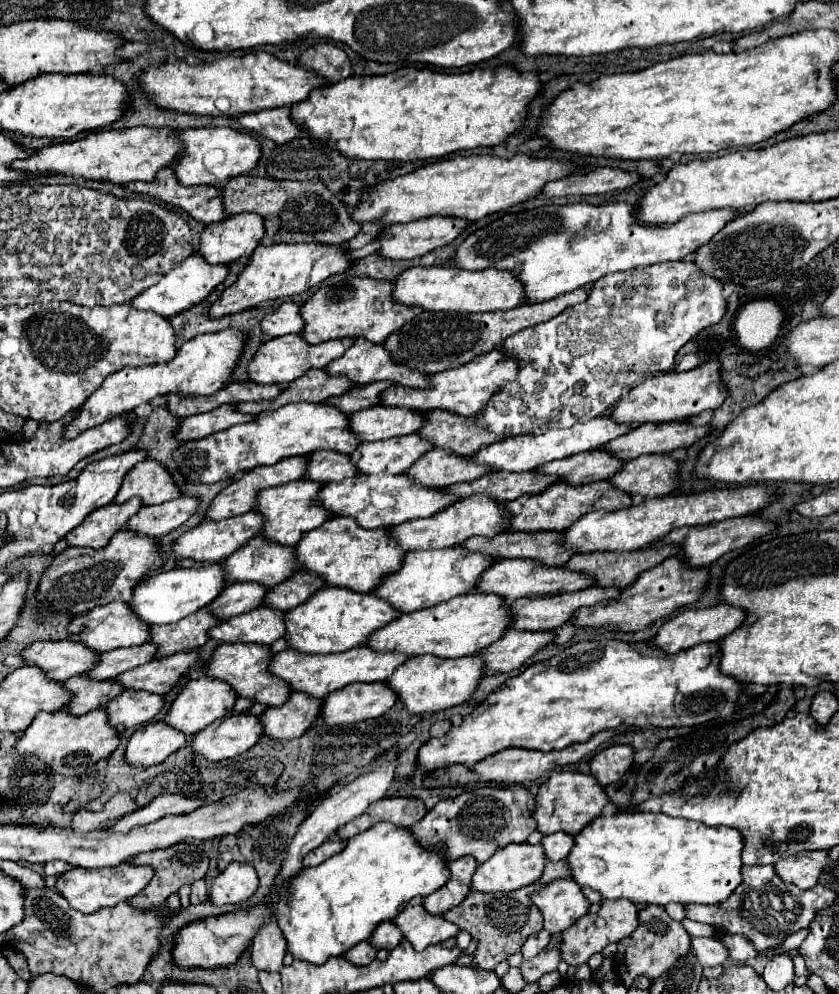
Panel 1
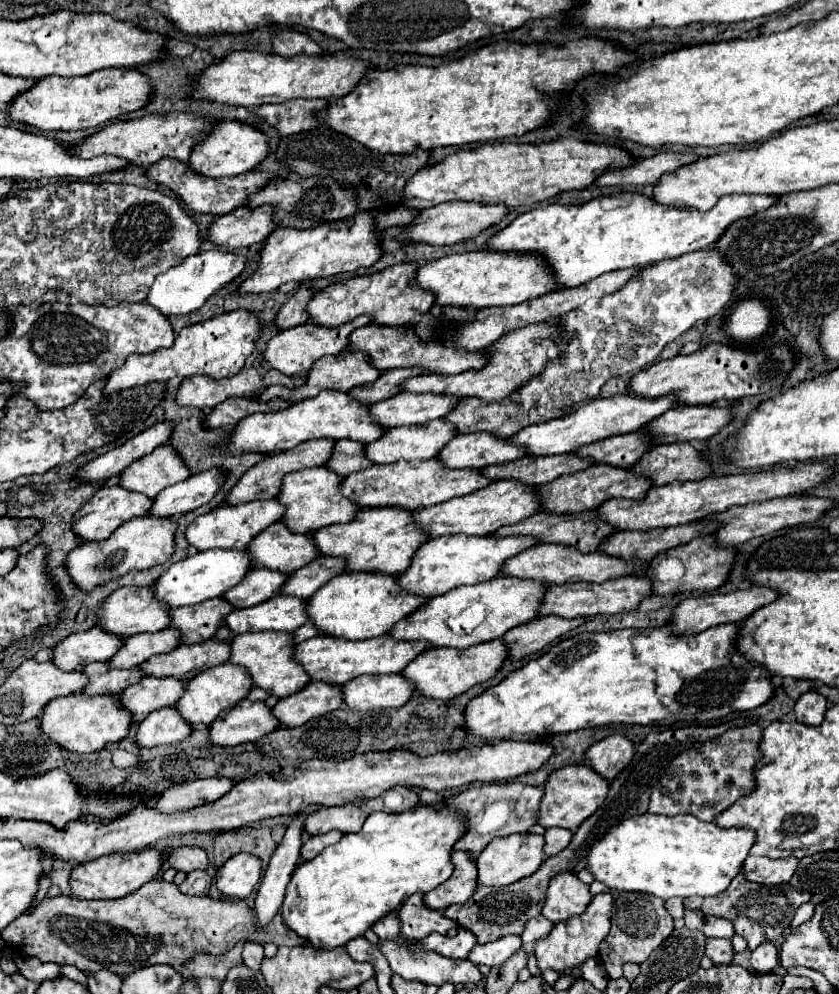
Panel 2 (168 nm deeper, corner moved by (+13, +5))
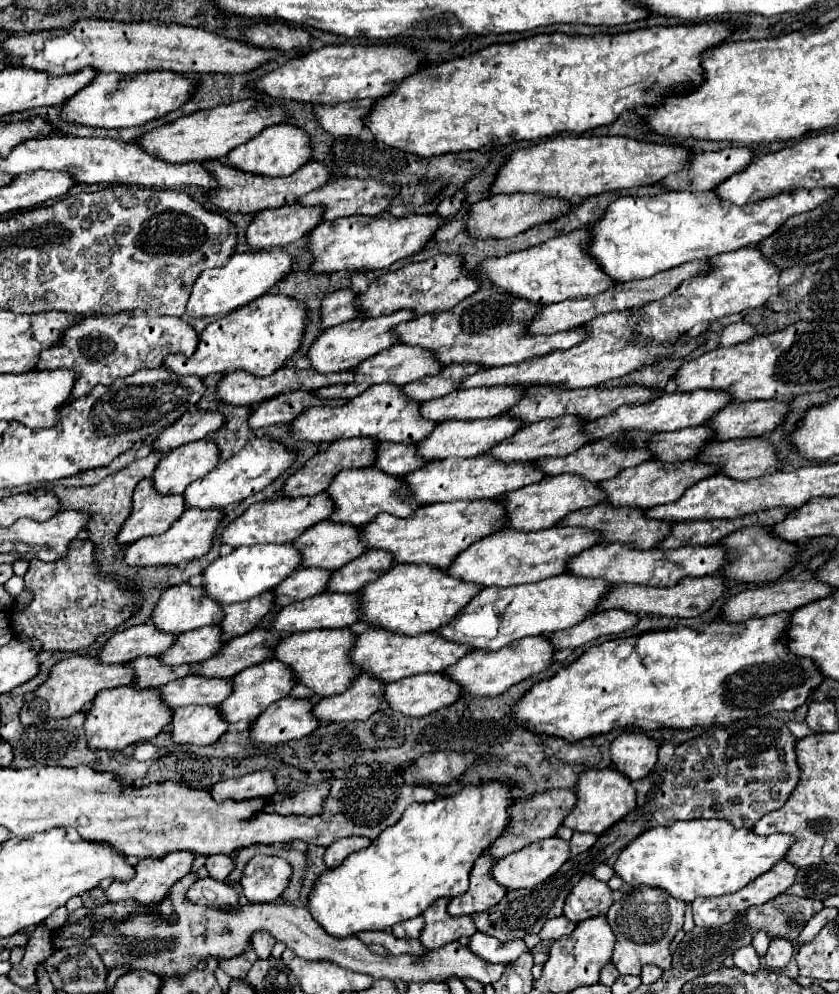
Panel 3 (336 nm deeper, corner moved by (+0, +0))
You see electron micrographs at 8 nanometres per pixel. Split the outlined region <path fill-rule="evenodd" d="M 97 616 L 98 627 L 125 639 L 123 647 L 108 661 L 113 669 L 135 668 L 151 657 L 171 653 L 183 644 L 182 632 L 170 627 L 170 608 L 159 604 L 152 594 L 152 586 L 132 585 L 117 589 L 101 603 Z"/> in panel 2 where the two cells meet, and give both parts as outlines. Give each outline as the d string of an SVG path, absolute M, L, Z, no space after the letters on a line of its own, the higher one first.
M132 585L117 589L101 603L97 616L98 627L124 639L138 633L156 633L171 625L170 608L159 604L152 594L152 586Z
M170 626L162 631L156 631L156 633L138 633L137 635L131 635L131 637L125 638L123 647L108 661L108 664L113 669L132 669L142 665L155 655L171 653L171 651L175 651L182 644L182 632Z

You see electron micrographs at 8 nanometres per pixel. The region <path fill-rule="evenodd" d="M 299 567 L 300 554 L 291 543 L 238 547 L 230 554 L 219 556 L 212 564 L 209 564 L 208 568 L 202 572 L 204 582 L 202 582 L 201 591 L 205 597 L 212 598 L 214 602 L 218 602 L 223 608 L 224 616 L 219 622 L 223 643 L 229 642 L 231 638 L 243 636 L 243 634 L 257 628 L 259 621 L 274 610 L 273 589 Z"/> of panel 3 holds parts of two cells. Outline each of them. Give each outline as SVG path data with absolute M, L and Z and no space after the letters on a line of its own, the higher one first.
M291 543L286 544L263 544L257 546L238 547L226 554L219 556L208 565L208 568L202 572L204 582L201 585L201 591L207 598L212 598L214 602L220 605L231 605L238 602L245 602L260 596L264 592L273 591L273 589L285 580L289 574L300 567L300 554Z
M269 591L245 602L221 605L224 616L219 622L219 628L223 643L257 628L259 621L274 610L273 600L273 591Z

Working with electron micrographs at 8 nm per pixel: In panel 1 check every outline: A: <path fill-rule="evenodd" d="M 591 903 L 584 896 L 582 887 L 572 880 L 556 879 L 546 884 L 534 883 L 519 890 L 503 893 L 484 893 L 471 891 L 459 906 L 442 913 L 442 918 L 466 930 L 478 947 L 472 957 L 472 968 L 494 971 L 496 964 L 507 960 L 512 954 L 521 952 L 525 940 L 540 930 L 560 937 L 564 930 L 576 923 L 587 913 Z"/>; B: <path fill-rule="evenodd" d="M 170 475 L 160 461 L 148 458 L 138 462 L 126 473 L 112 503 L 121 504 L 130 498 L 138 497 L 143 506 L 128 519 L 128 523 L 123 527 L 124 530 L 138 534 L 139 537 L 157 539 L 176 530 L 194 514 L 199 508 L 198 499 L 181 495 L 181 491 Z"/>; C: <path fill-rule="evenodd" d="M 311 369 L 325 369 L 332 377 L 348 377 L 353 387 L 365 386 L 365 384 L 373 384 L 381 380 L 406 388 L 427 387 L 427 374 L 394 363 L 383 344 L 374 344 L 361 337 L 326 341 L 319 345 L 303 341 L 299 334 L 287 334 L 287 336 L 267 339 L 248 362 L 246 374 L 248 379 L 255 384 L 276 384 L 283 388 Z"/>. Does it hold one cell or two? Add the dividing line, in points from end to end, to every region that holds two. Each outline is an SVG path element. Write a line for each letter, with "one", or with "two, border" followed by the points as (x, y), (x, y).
A: two, border (543, 885), (529, 896), (529, 899), (541, 914), (543, 928)
B: two, border (181, 495), (162, 503), (143, 505)
C: two, border (354, 339), (351, 346), (342, 355), (335, 358), (324, 368)

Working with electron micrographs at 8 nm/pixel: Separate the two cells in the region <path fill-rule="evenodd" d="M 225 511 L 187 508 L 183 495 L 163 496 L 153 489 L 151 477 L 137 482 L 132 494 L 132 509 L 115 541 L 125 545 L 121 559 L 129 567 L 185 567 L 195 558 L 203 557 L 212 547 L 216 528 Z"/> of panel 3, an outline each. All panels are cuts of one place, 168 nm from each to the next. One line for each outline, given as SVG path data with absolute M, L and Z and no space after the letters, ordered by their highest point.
M151 477L144 478L134 487L132 509L117 531L115 541L127 545L142 537L160 535L186 509L183 495L158 494L153 489Z
M187 508L168 530L157 536L146 536L125 545L121 559L129 567L185 567L195 558L203 557L212 547L216 528L223 519L225 511Z

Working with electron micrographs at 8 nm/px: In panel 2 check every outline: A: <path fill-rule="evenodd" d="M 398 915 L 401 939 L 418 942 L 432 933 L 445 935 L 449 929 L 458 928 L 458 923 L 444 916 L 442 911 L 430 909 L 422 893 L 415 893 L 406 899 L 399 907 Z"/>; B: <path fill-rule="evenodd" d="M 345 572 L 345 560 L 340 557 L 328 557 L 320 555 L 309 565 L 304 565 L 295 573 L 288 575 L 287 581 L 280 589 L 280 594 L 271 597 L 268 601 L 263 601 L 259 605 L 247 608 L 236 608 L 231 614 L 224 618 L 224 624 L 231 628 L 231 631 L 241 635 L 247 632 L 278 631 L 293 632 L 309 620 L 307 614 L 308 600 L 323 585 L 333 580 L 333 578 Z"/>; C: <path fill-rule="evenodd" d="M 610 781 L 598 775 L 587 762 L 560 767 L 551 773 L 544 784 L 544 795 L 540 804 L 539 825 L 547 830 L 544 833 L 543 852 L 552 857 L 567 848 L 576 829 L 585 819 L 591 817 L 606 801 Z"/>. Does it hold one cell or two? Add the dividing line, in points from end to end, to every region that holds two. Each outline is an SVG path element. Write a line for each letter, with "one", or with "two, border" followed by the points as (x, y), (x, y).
A: one
B: two, border (280, 594), (301, 596), (307, 600)
C: two, border (546, 829), (550, 826), (561, 826), (573, 833)

